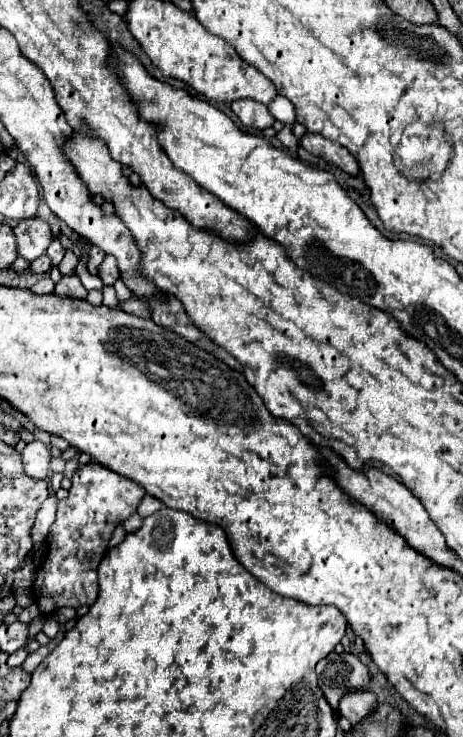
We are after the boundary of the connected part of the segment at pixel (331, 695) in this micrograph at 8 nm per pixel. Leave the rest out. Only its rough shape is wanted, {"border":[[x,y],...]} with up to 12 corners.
{"border":[[330,653],[316,665],[334,711],[350,689],[368,689],[356,655]]}

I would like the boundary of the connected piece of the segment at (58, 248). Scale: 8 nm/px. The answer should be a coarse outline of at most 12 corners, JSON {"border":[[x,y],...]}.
{"border":[[58,239],[50,243],[46,253],[54,265],[60,265],[64,249]]}

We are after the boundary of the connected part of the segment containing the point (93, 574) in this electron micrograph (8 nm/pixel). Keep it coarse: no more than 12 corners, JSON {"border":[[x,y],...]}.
{"border":[[80,465],[32,591],[44,617],[92,605],[112,531],[146,491]]}

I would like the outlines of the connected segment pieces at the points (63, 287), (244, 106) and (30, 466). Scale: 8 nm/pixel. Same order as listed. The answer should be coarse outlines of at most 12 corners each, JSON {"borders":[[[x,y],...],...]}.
{"borders":[[[66,275],[56,285],[58,297],[86,299],[78,275]],[[238,99],[230,105],[246,127],[266,129],[274,125],[268,107]],[[42,441],[22,451],[26,475],[48,479],[50,451]]]}

